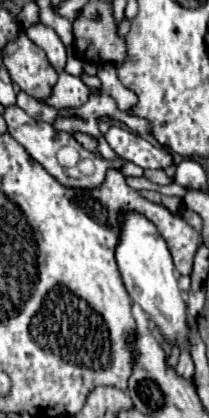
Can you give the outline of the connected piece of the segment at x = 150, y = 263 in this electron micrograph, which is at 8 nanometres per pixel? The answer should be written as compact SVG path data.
M122 212L120 214L120 236L118 236L118 246L116 246L116 262L118 262L118 268L120 268L120 274L122 274L122 280L124 280L124 286L130 294L130 298L142 306L142 310L150 316L150 320L160 328L164 338L166 340L184 340L184 344L186 344L186 336L188 336L186 304L178 290L170 250L168 250L164 238L160 236L160 232L156 230L156 226L140 212Z

